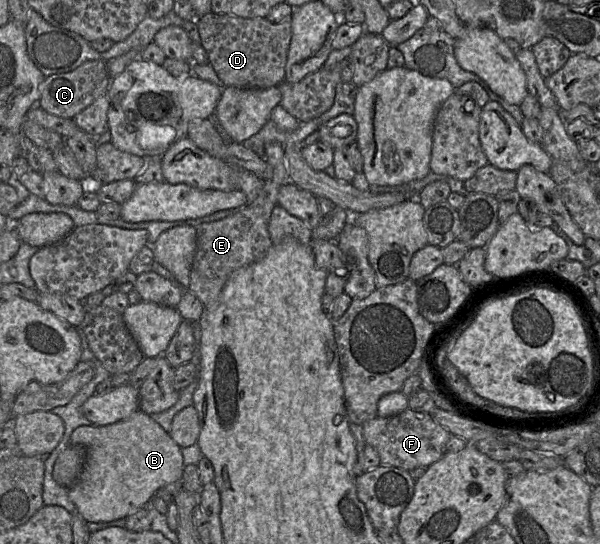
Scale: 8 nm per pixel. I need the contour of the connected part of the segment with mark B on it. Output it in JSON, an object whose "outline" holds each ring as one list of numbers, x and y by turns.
{"outline":[[137,410,129,417,105,426,79,426,70,437,70,444,86,448,86,460,78,481,69,488,69,498,86,522,111,522,126,518,145,508,159,488,181,481,184,462,179,447,150,415]]}

